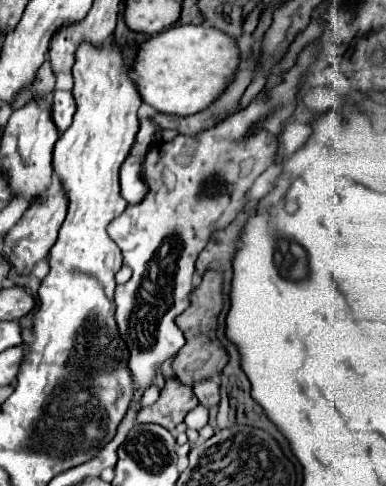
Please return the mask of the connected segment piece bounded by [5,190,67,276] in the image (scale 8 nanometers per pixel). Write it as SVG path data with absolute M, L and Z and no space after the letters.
M59 190L55 196L45 196L41 200L35 200L21 216L21 220L7 232L5 254L9 258L9 264L17 270L19 276L27 276L39 260L49 256L49 250L57 240L57 232L61 228L65 214L67 214L67 198L65 198L65 192Z

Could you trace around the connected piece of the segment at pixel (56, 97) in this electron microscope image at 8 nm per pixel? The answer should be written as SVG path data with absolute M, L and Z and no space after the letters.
M53 90L53 104L51 104L51 118L57 126L59 134L63 134L71 126L71 118L75 114L75 98L71 92Z

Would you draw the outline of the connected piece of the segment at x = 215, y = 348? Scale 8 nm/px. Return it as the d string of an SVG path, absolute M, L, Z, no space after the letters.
M207 270L203 276L203 282L191 292L191 304L189 308L179 314L175 318L177 326L183 330L185 334L185 346L177 352L177 356L173 358L173 372L175 378L185 384L185 386L193 386L195 382L207 380L215 374L219 374L225 368L227 362L227 352L221 348L215 330L217 330L217 316L221 312L223 306L223 298L221 298L221 274L215 270Z

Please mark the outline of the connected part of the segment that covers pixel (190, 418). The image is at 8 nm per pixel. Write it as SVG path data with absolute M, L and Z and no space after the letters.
M197 406L195 410L191 410L189 414L187 414L187 418L185 418L185 422L187 422L187 428L193 428L193 430L201 430L205 424L207 424L207 408L203 408L203 406Z

